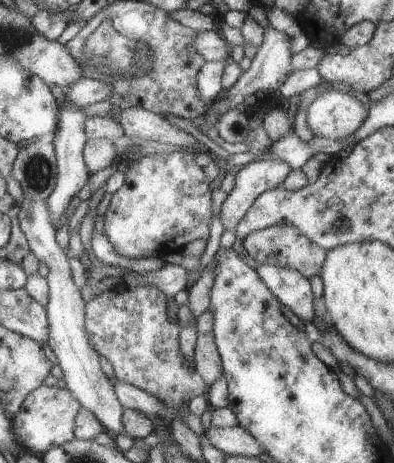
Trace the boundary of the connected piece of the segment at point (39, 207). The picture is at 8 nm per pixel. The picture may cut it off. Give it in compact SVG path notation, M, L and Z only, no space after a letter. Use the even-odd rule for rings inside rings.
M24 199L18 207L17 217L21 230L28 240L29 248L35 257L49 269L47 277L49 302L45 307L49 323L47 344L57 357L57 364L61 367L66 382L65 387L74 394L82 406L94 413L110 435L115 437L119 433L127 433L121 422L125 409L116 397L113 383L100 366L101 355L91 346L90 336L85 326L86 302L80 294L79 287L72 280L68 254L55 240L56 227L53 225L47 200Z

